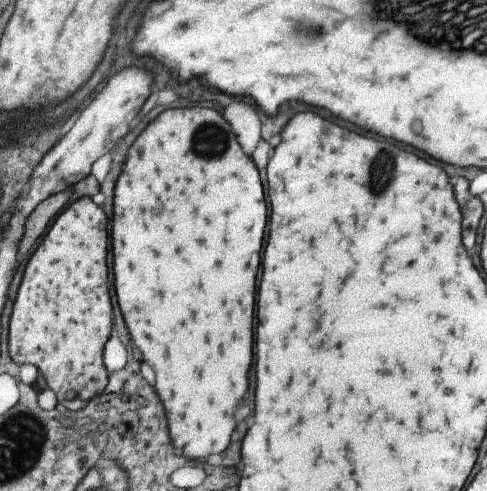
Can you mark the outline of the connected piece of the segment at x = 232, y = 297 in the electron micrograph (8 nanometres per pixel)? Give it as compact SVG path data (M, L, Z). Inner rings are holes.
M183 107L183 109L167 109L155 117L133 141L127 149L121 175L115 181L113 189L113 211L111 211L111 261L113 261L113 279L115 279L115 293L119 301L121 315L125 319L127 331L131 341L139 349L139 355L149 363L155 373L153 387L163 401L168 434L172 444L185 459L191 459L195 464L202 464L207 457L221 453L229 437L235 429L233 409L235 403L243 399L243 393L249 387L249 365L251 365L251 349L253 349L253 295L255 295L255 273L259 269L259 253L263 247L263 231L267 223L267 207L263 201L263 189L259 185L257 169L253 161L241 151L231 133L229 123L219 115L219 111L209 107Z

